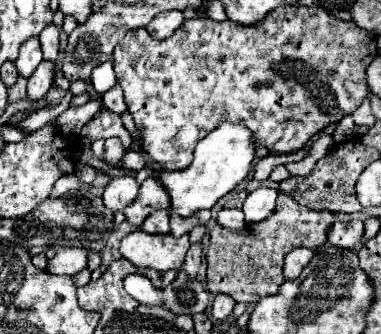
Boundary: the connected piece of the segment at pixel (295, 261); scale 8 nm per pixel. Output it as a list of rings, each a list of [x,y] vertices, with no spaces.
[[[294,248],[292,252],[286,254],[286,262],[284,262],[284,276],[286,280],[294,280],[296,276],[300,276],[300,272],[310,264],[312,256],[316,252],[310,248]]]

